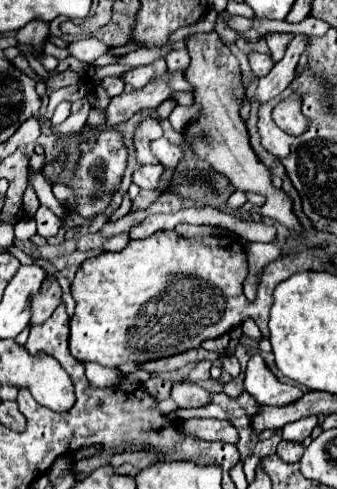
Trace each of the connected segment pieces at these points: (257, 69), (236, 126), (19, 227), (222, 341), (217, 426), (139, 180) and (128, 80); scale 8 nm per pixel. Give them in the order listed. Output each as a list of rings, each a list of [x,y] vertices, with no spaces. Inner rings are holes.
[[[255,52],[255,54],[249,56],[249,64],[251,64],[255,76],[259,76],[259,78],[267,76],[271,72],[271,68],[275,66],[275,62],[271,60],[269,54],[259,54],[259,52]]]
[[[217,32],[189,36],[187,50],[191,56],[191,64],[185,70],[185,76],[195,86],[195,92],[193,92],[195,102],[201,104],[203,110],[201,110],[199,122],[191,124],[183,138],[187,140],[191,150],[199,154],[199,158],[209,162],[217,174],[223,174],[225,178],[229,178],[229,182],[237,190],[243,190],[243,192],[251,190],[251,192],[263,194],[267,198],[267,202],[259,208],[263,216],[275,218],[283,226],[301,232],[301,224],[291,210],[291,200],[287,198],[285,192],[281,192],[279,188],[273,188],[267,166],[259,164],[259,160],[255,160],[255,154],[251,152],[245,120],[239,116],[241,96],[245,94],[245,88],[241,82],[237,58],[231,54],[229,46],[225,46],[219,40]]]
[[[27,216],[27,218],[21,218],[17,224],[15,224],[15,238],[17,240],[29,240],[33,234],[35,234],[37,226],[35,226],[35,218]]]
[[[223,334],[221,338],[213,338],[213,340],[207,340],[201,344],[203,350],[215,350],[215,352],[225,352],[229,346],[229,336]]]
[[[191,418],[191,420],[185,420],[183,426],[187,434],[199,436],[203,440],[229,442],[229,444],[237,444],[239,440],[239,434],[231,422],[211,420],[211,418]]]
[[[157,164],[157,166],[139,166],[139,168],[133,172],[131,180],[133,180],[139,188],[153,188],[153,190],[157,190],[157,188],[159,188],[159,178],[161,178],[161,174],[163,174],[163,166],[161,166],[161,164]]]
[[[157,60],[149,66],[139,66],[139,68],[133,68],[131,72],[127,72],[123,76],[125,84],[131,84],[133,88],[143,88],[143,84],[147,84],[147,80],[151,80],[151,76],[159,76],[159,72],[165,72],[167,66],[165,66],[165,60]]]

